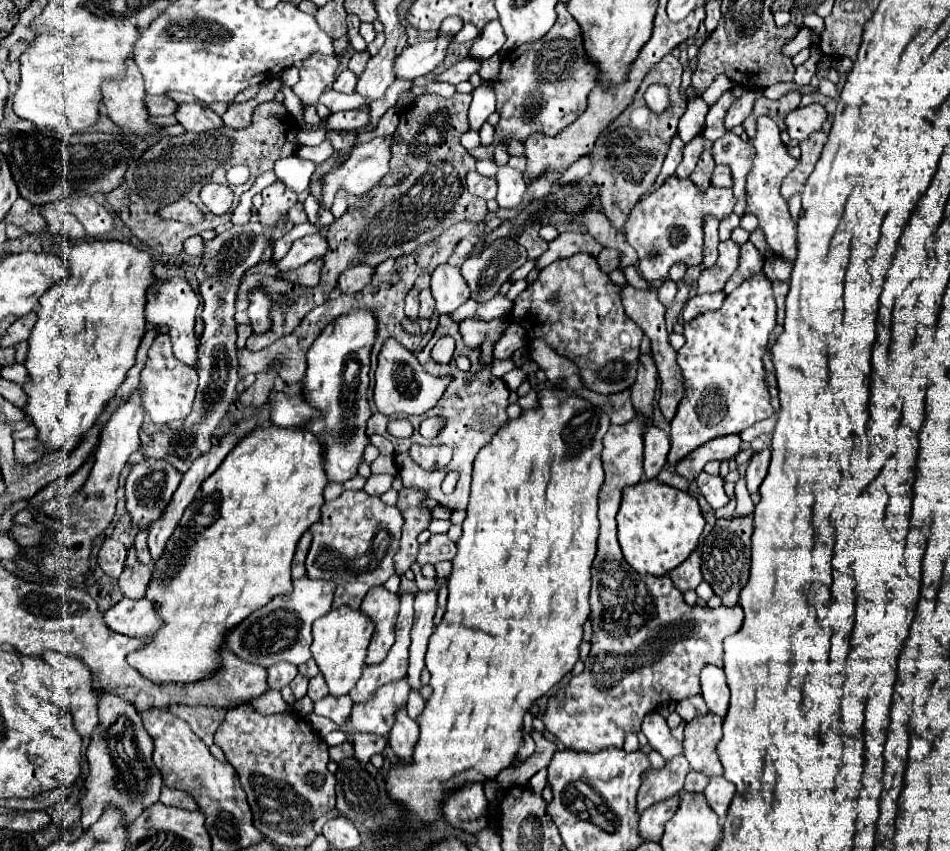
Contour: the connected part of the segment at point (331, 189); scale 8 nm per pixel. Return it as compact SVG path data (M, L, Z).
M375 137L367 143L361 143L359 147L353 149L351 157L339 165L337 169L331 169L327 175L323 175L321 179L321 207L323 209L331 209L333 205L333 199L337 195L337 191L347 191L347 193L353 193L353 195L365 195L367 191L371 191L377 181L389 171L389 147L395 143L393 137Z

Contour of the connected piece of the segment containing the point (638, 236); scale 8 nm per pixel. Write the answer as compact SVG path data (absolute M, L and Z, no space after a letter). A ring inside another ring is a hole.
M675 173L669 175L663 185L641 199L629 213L629 219L623 227L627 243L639 255L639 271L645 281L665 281L669 269L675 263L685 263L695 267L703 263L703 223L705 217L725 219L733 213L737 199L731 189L721 189L709 185L707 191L695 187L691 179L681 179ZM681 239L681 243L675 241Z

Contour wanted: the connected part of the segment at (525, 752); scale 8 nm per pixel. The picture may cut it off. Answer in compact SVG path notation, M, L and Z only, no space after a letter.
M523 726L522 732L523 732L523 743L521 743L521 749L519 749L519 752L517 754L517 759L519 761L531 756L535 751L535 743L531 738L531 736L525 733Z

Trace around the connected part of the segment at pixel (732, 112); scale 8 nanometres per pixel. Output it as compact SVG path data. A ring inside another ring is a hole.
M743 89L741 97L731 105L731 109L729 109L727 117L725 117L725 127L731 129L735 125L741 125L747 119L747 115L753 111L753 103L761 95L763 95L763 91L747 91L747 89Z

